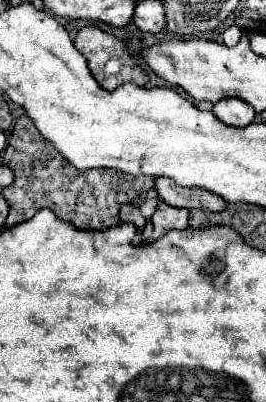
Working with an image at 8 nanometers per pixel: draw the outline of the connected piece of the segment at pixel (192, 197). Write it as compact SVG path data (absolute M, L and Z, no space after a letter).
M158 178L156 190L164 202L176 208L188 208L188 210L202 208L202 210L218 212L228 206L228 202L222 202L222 198L218 198L216 194L210 194L208 190L198 190L198 188L186 190L176 182L170 182L170 178Z

